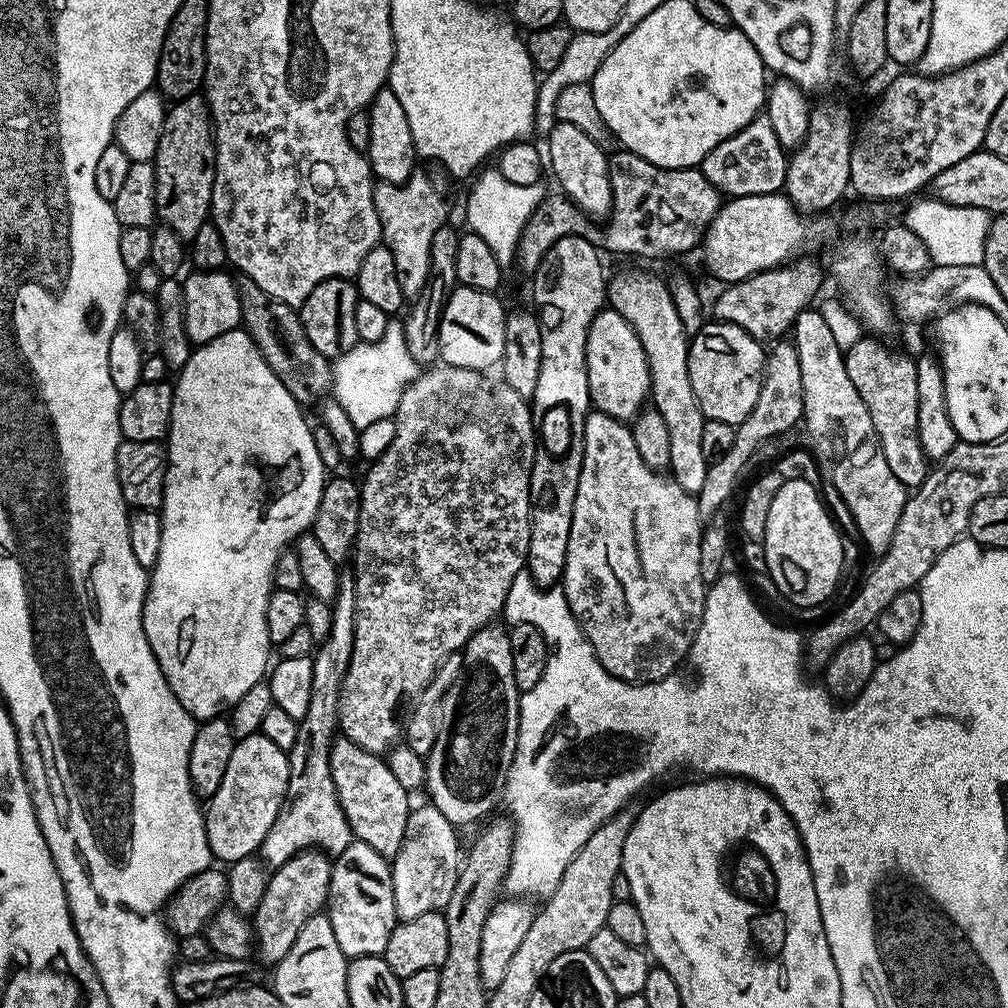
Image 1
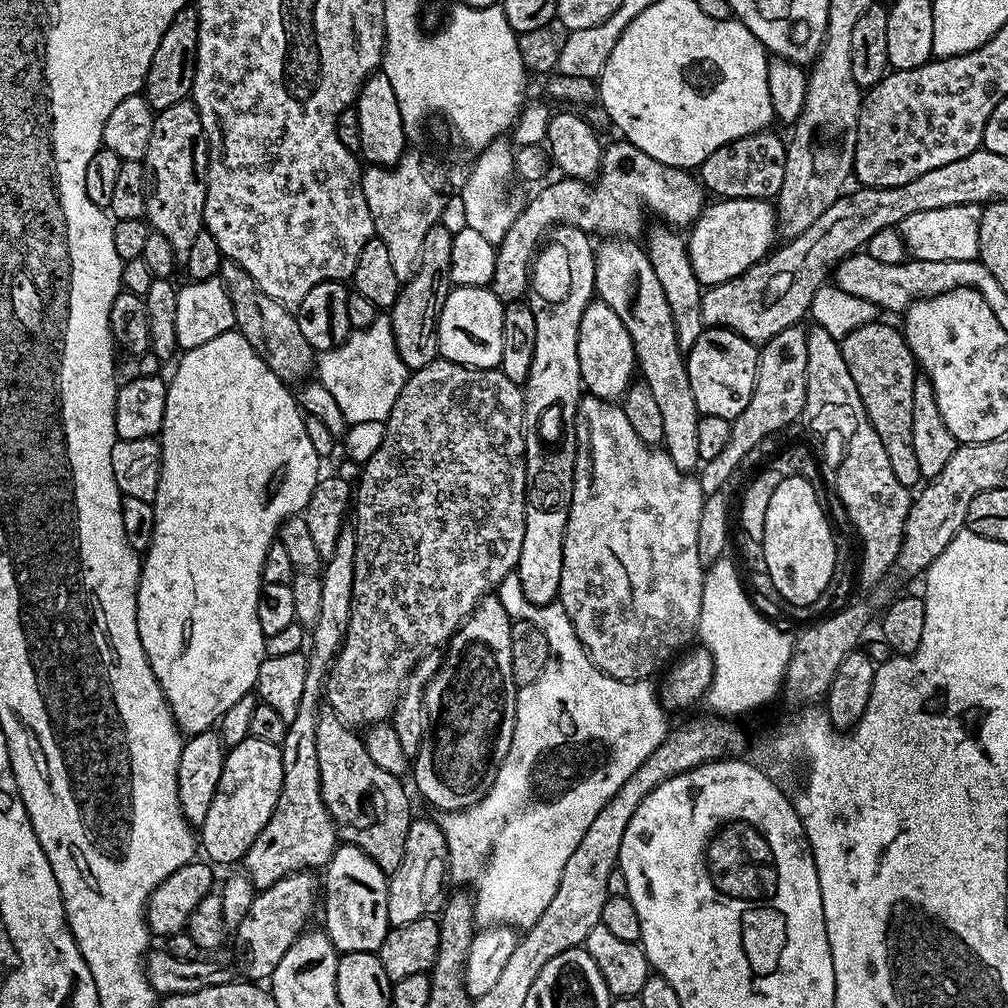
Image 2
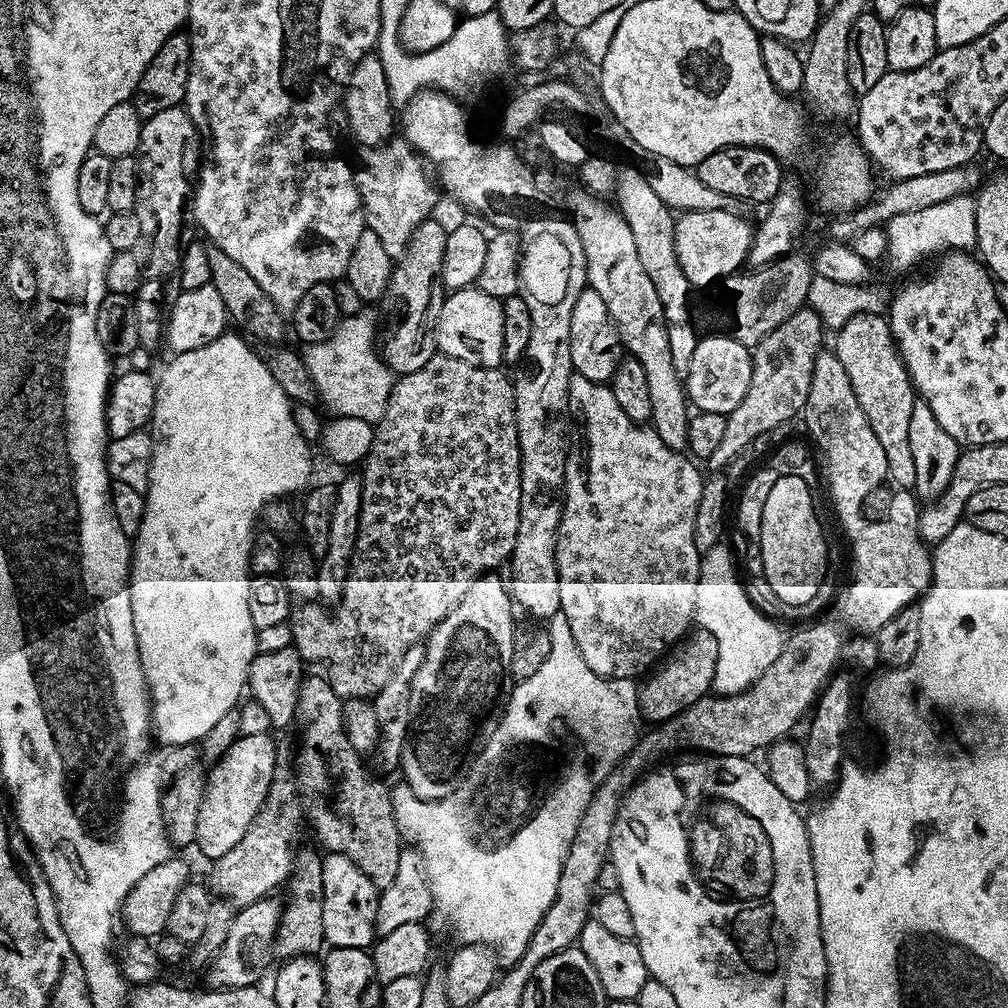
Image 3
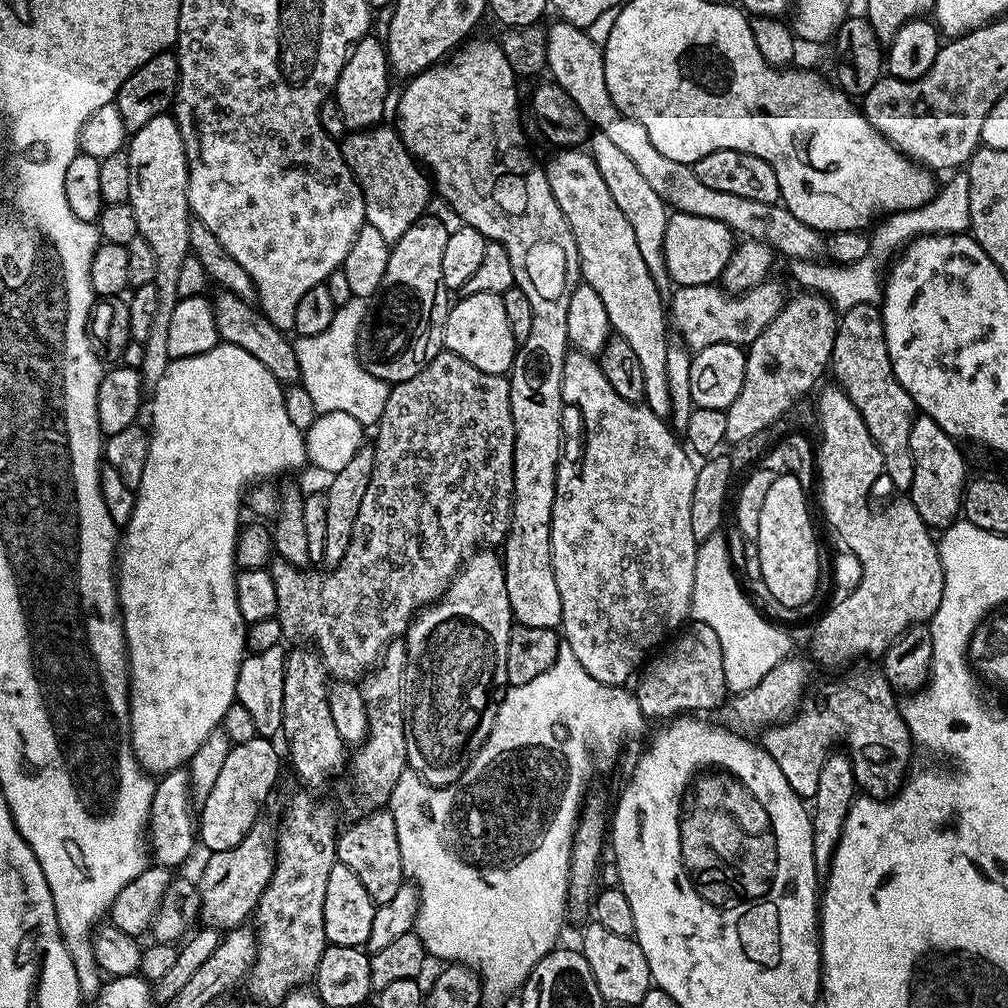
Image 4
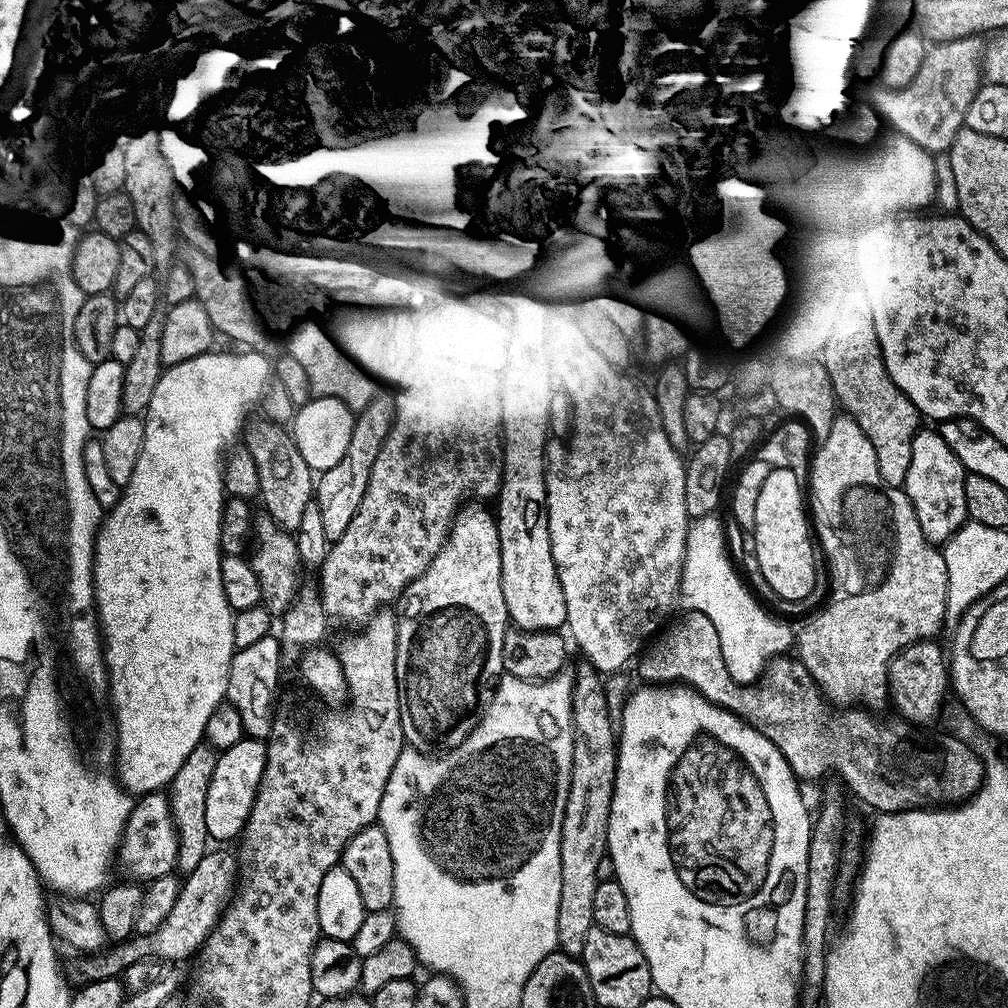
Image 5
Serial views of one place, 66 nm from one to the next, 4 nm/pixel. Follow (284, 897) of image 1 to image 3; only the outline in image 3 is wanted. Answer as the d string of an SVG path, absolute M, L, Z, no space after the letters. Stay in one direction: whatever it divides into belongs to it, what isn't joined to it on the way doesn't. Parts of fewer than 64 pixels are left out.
M276 898L255 900L252 904L243 905L233 915L230 934L226 934L226 942L222 942L220 953L206 969L209 989L251 988L261 983L260 979L263 978L268 963L274 960L276 931L282 911L281 901L272 899Z

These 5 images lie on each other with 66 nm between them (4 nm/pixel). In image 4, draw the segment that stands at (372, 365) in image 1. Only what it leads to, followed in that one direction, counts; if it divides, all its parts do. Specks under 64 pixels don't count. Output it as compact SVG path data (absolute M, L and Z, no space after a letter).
M353 296L337 307L334 322L330 322L326 330L313 336L296 336L294 345L300 371L299 383L304 386L306 393L310 394L317 413L347 413L364 426L375 426L380 423L382 410L386 410L390 385L388 381L372 374L361 353L356 353L360 327L365 327L369 313L369 301L363 296Z

